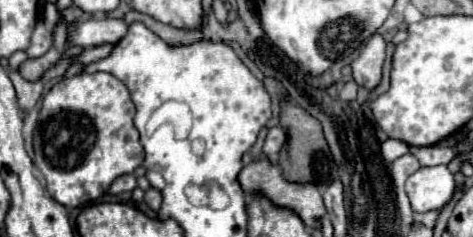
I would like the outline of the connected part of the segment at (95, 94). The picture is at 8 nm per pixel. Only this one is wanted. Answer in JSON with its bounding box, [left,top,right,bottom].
[33,72,143,208]

